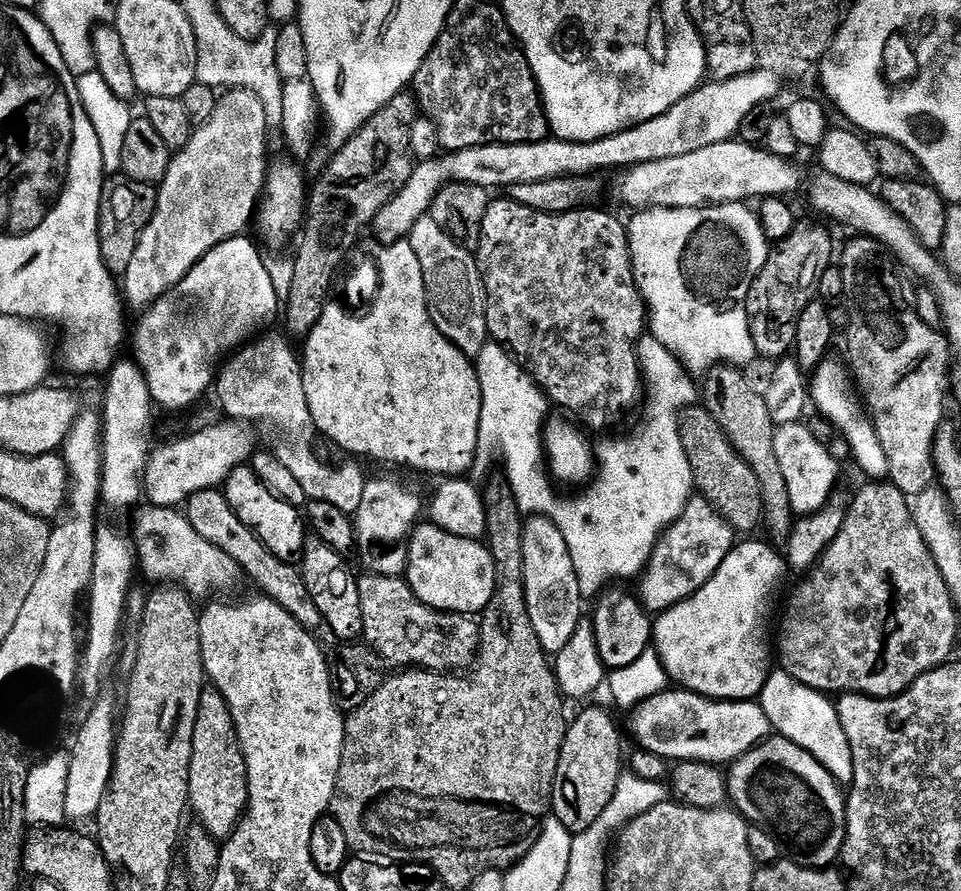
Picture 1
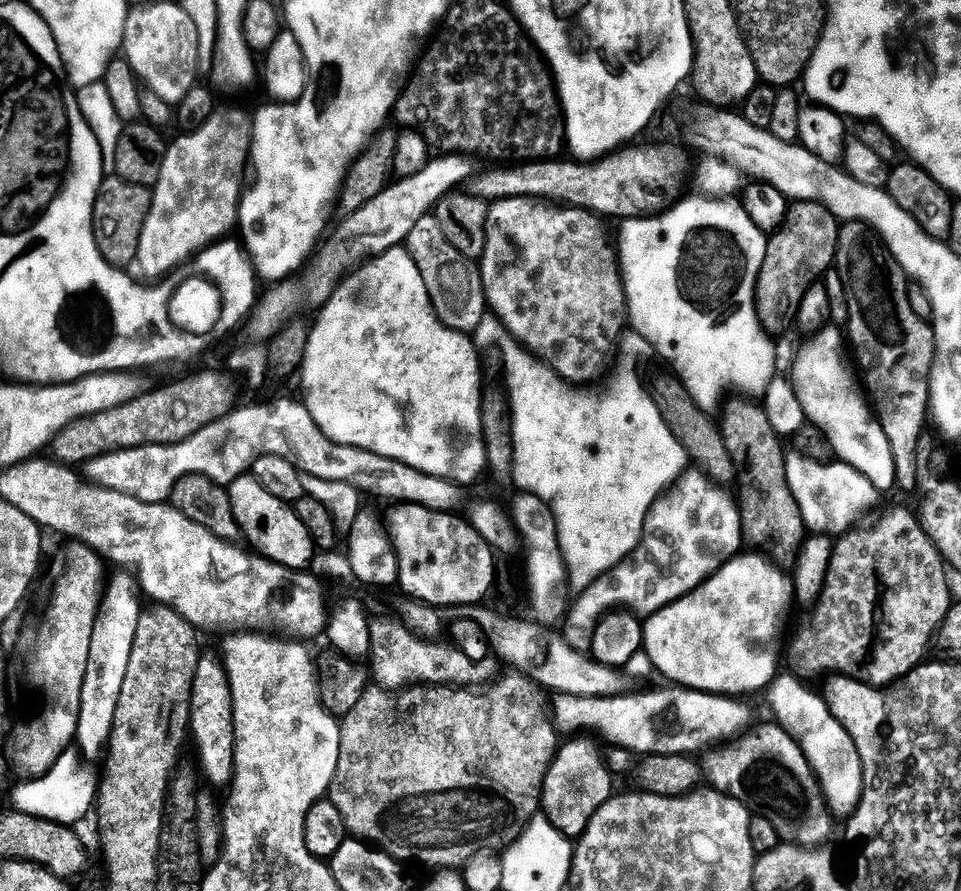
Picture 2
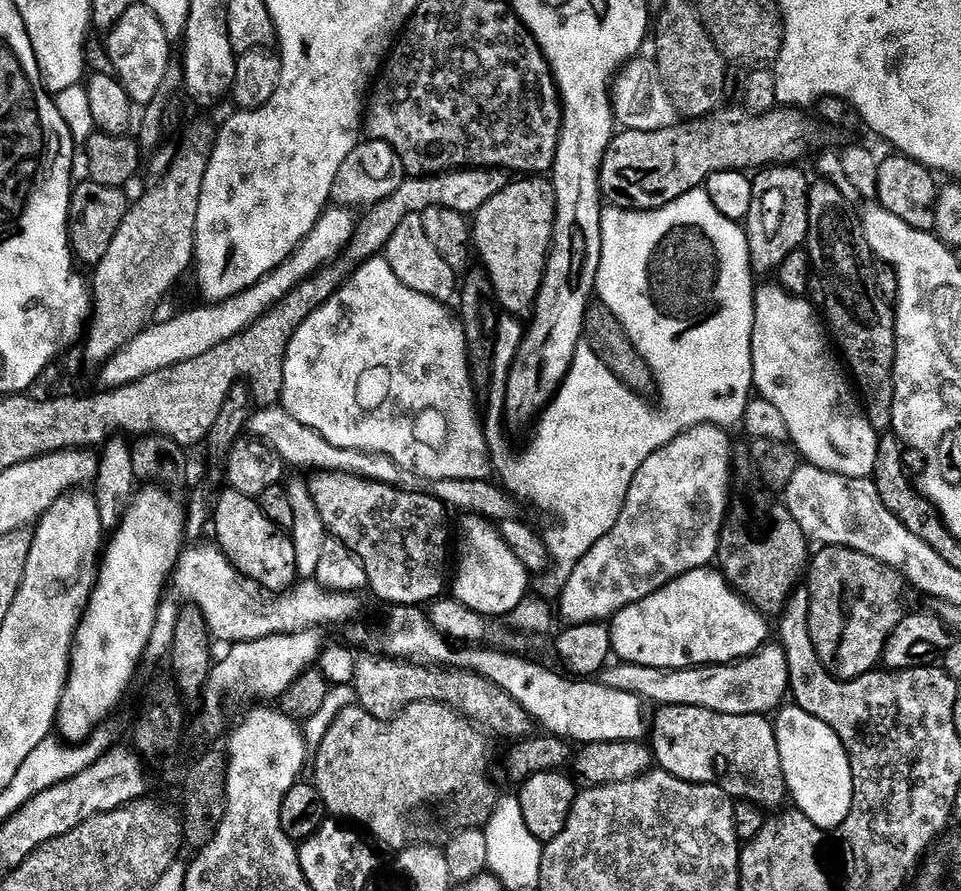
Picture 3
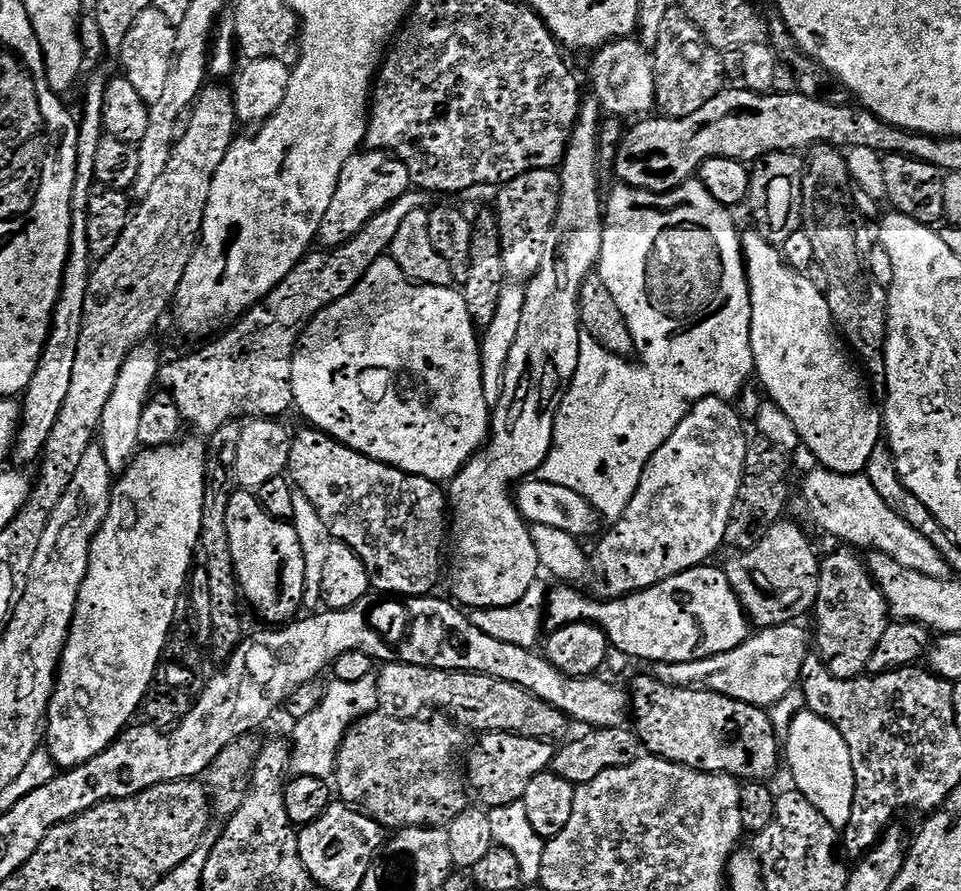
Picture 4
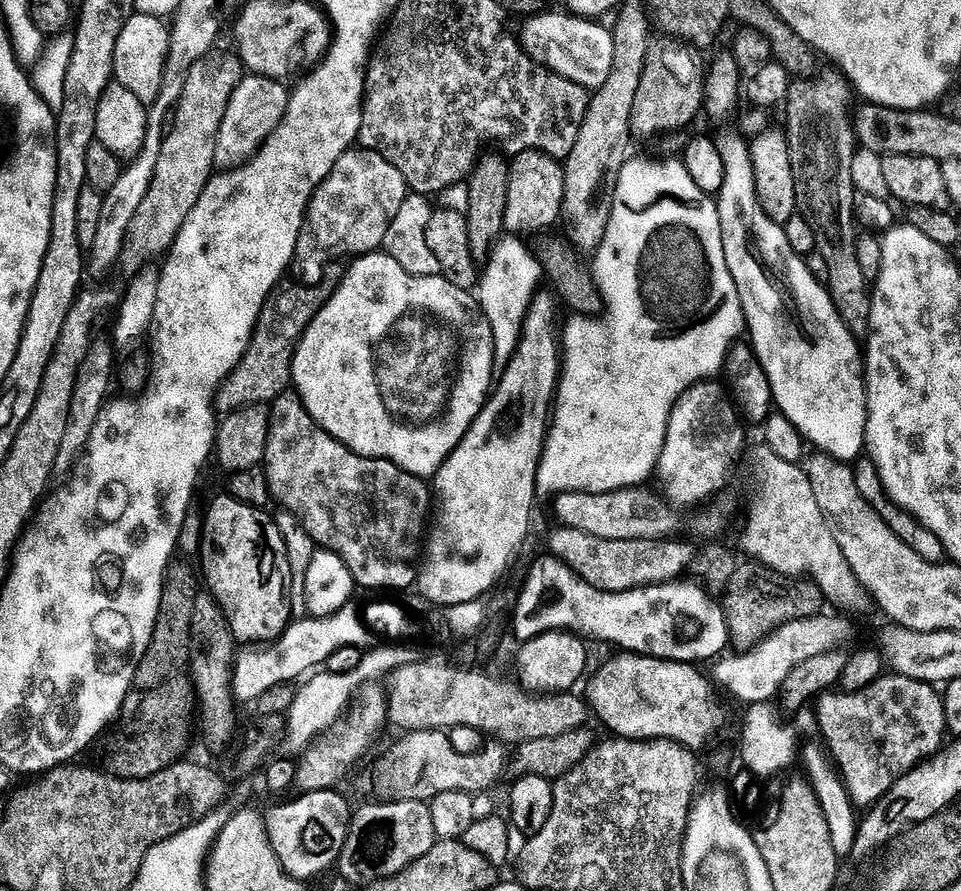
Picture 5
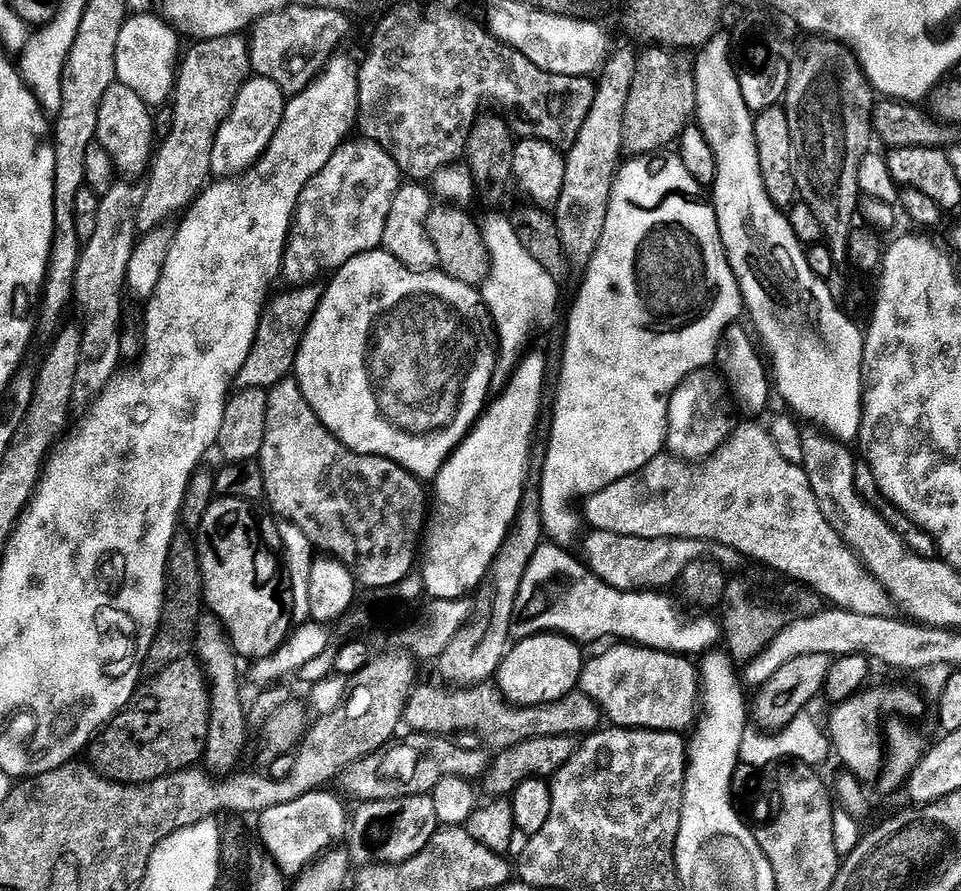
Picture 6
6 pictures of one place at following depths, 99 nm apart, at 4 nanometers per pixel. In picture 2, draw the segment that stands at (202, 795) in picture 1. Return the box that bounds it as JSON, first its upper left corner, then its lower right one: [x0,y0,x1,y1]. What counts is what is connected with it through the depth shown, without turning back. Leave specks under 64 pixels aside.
[190,654,236,785]

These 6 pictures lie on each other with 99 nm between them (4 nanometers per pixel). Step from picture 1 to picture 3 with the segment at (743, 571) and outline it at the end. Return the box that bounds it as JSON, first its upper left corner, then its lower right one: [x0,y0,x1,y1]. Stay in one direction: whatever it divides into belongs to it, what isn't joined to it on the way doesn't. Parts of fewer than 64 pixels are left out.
[610,568,768,668]

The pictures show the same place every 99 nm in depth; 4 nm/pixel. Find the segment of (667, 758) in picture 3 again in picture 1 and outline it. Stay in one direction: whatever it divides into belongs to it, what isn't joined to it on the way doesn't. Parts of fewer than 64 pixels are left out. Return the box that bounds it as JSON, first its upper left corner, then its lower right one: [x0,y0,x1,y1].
[726,734,848,868]

